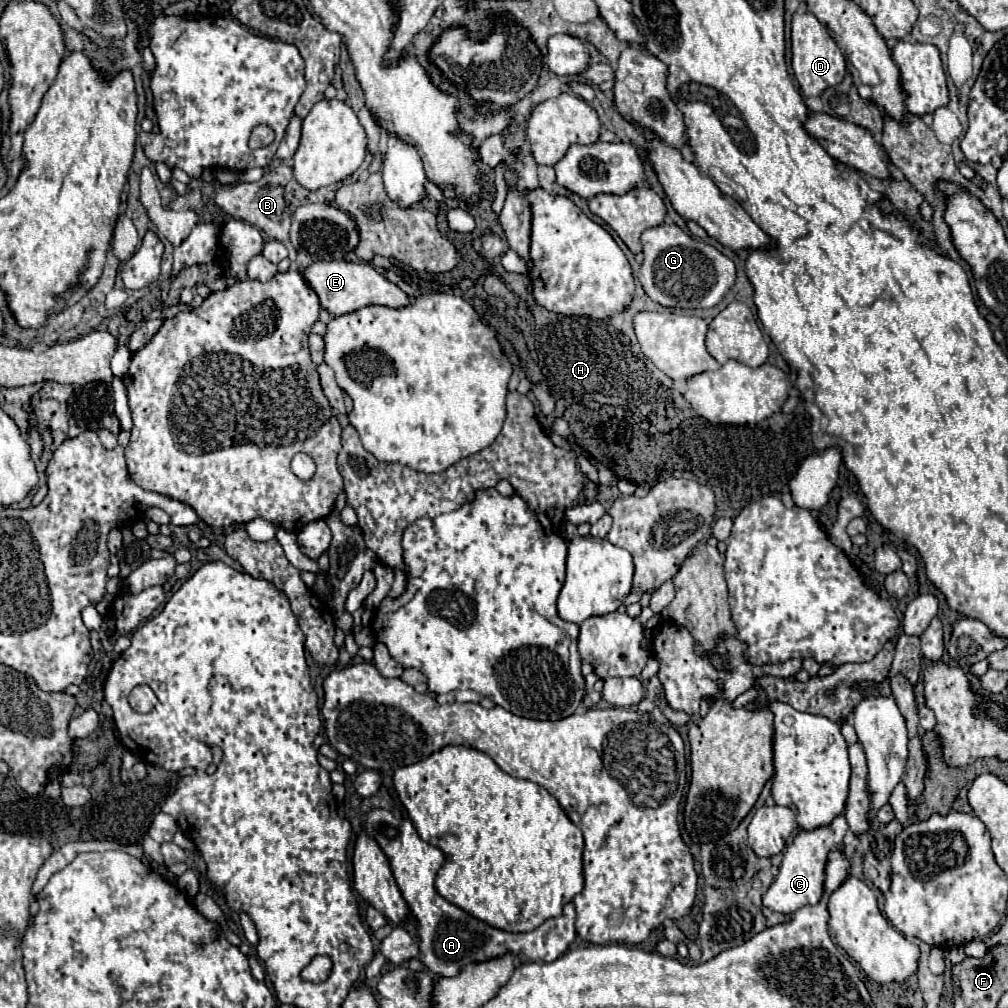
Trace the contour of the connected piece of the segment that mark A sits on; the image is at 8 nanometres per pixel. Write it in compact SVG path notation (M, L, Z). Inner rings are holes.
M372 809L366 817L364 829L378 841L378 845L382 847L384 855L390 861L398 889L404 901L408 903L410 921L416 927L416 933L420 939L420 961L424 969L432 973L434 977L438 979L454 977L466 965L486 963L486 961L492 961L504 955L548 963L548 961L558 959L576 939L576 931L574 931L576 911L572 903L564 905L564 913L560 917L544 921L534 931L510 933L504 929L496 929L438 895L434 887L434 879L436 879L438 869L444 863L444 853L438 847L422 841L414 825L408 819L396 819L386 809Z

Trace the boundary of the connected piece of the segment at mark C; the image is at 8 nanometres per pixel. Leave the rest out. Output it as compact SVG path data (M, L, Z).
M844 815L836 817L830 827L820 827L814 831L800 831L796 835L796 839L792 841L792 845L786 847L784 857L782 857L782 865L780 865L780 873L776 875L776 879L768 887L768 891L762 895L762 903L768 909L772 909L776 913L784 913L784 915L792 915L806 905L816 905L822 897L824 865L826 865L828 851L832 847L844 845L842 839L844 839L846 831L848 831L848 823L846 823Z

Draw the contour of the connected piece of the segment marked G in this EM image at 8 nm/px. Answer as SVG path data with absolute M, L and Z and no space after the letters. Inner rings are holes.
M662 223L642 233L644 261L640 267L640 283L646 295L670 309L696 309L714 307L734 285L734 263L710 243L690 237L674 223Z

